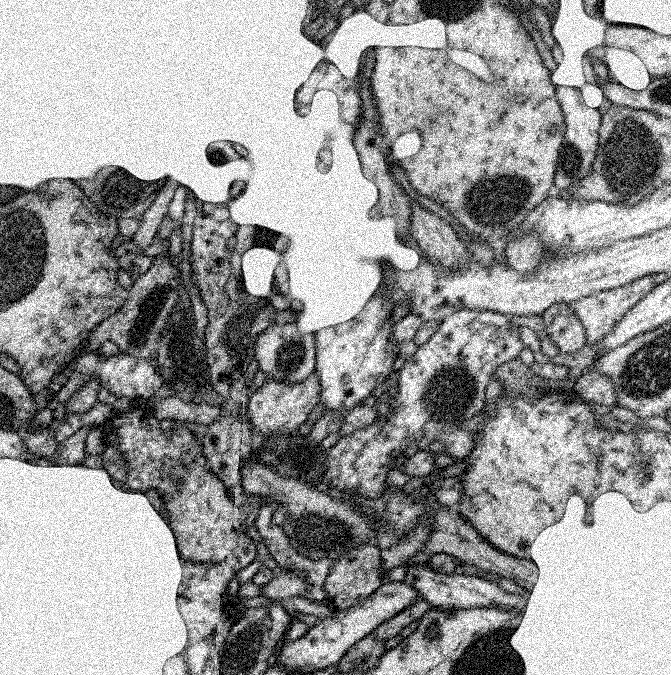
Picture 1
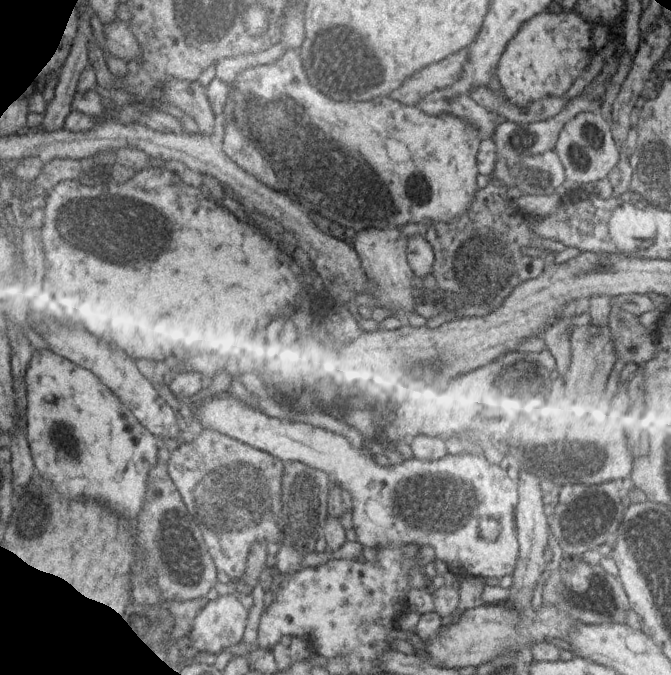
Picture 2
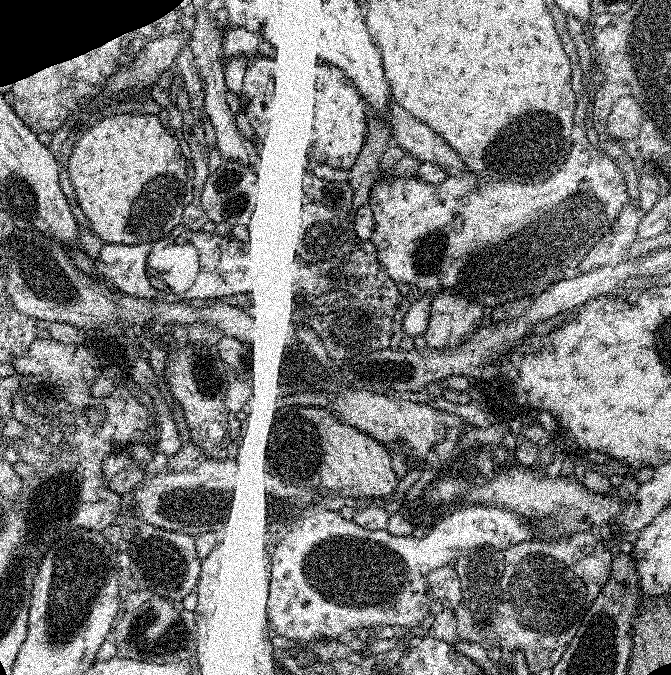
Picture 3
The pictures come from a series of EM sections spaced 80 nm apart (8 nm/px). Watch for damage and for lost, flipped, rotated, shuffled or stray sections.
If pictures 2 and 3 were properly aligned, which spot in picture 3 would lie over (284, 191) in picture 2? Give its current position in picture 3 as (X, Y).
(564, 282)

